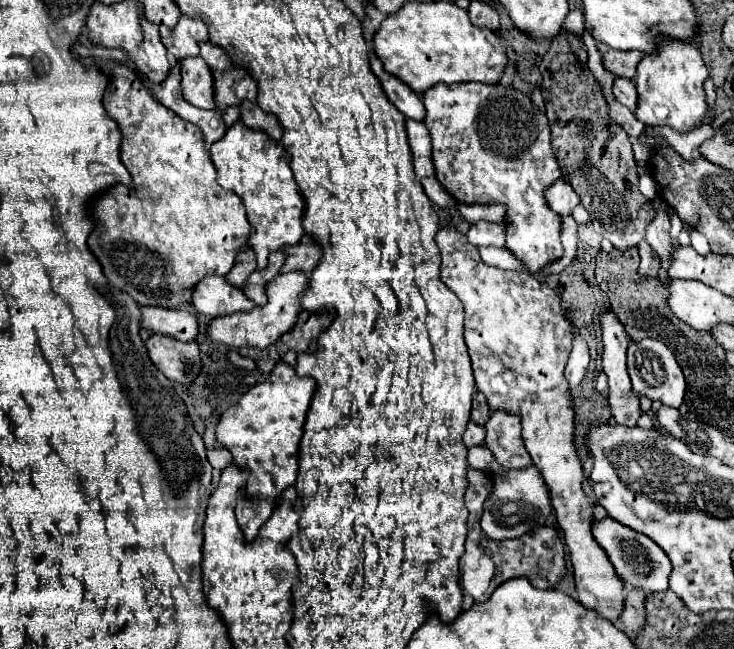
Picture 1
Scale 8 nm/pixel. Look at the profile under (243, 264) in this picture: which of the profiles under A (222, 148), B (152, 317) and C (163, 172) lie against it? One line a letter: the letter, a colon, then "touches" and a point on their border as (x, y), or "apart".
A: touches (254, 254)
B: apart
C: touches (234, 260)

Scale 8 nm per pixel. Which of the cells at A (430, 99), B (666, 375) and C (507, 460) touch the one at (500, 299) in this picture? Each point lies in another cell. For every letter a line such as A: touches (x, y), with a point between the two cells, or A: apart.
A: touches (530, 272)
B: apart
C: touches (527, 450)

